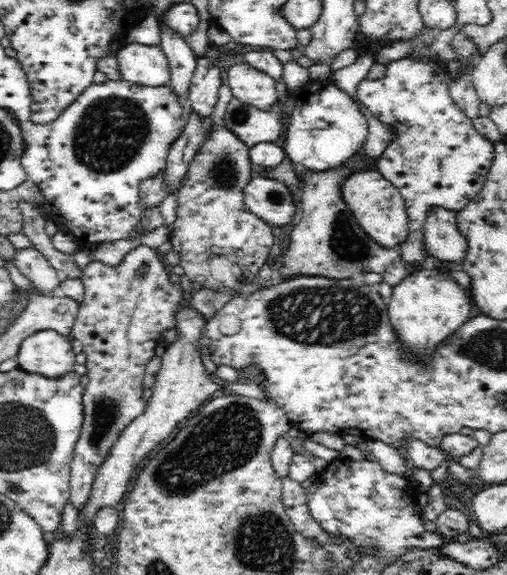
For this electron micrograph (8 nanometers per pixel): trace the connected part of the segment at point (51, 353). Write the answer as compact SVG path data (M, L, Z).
M52 329L26 336L19 344L16 356L18 368L50 379L74 371L76 364L71 337L60 335Z

